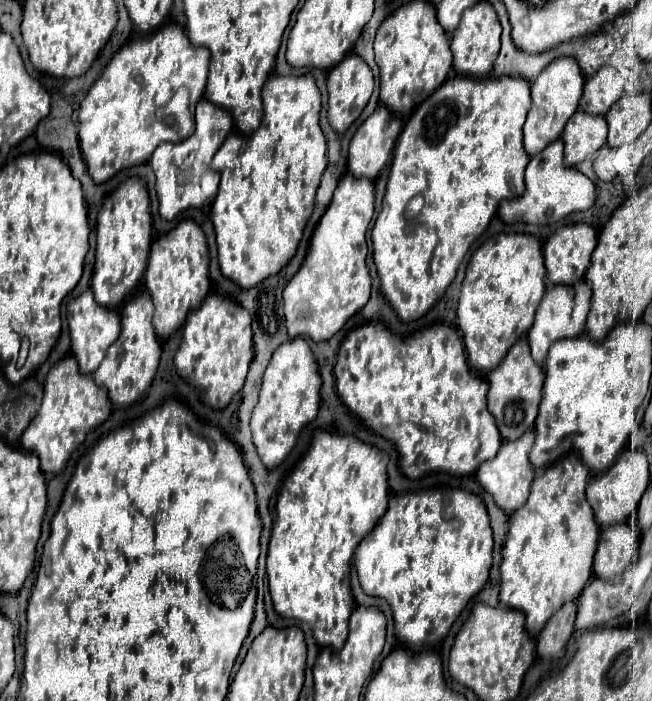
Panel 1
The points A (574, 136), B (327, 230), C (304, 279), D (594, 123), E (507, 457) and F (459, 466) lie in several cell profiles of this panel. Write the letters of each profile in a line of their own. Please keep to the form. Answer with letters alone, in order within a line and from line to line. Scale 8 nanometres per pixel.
A D
B C
E
F

